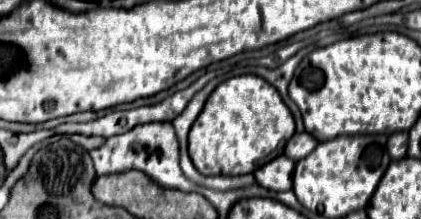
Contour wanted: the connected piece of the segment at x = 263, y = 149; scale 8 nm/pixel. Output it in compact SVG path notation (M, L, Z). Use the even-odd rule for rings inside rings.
M239 75L223 81L209 95L203 111L189 131L189 157L199 173L203 175L245 175L263 167L267 161L283 155L285 143L295 133L295 121L287 105L281 101L277 89L267 85L263 77Z

